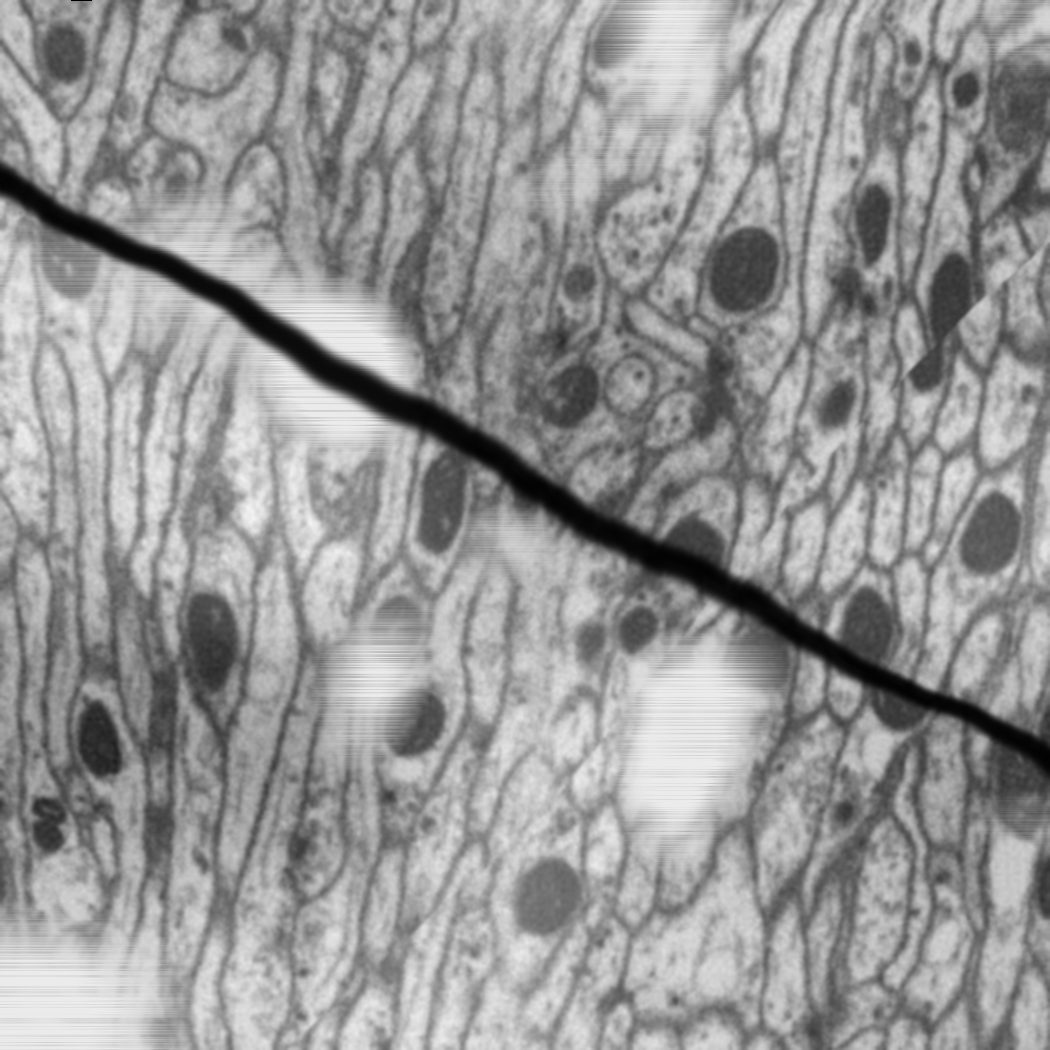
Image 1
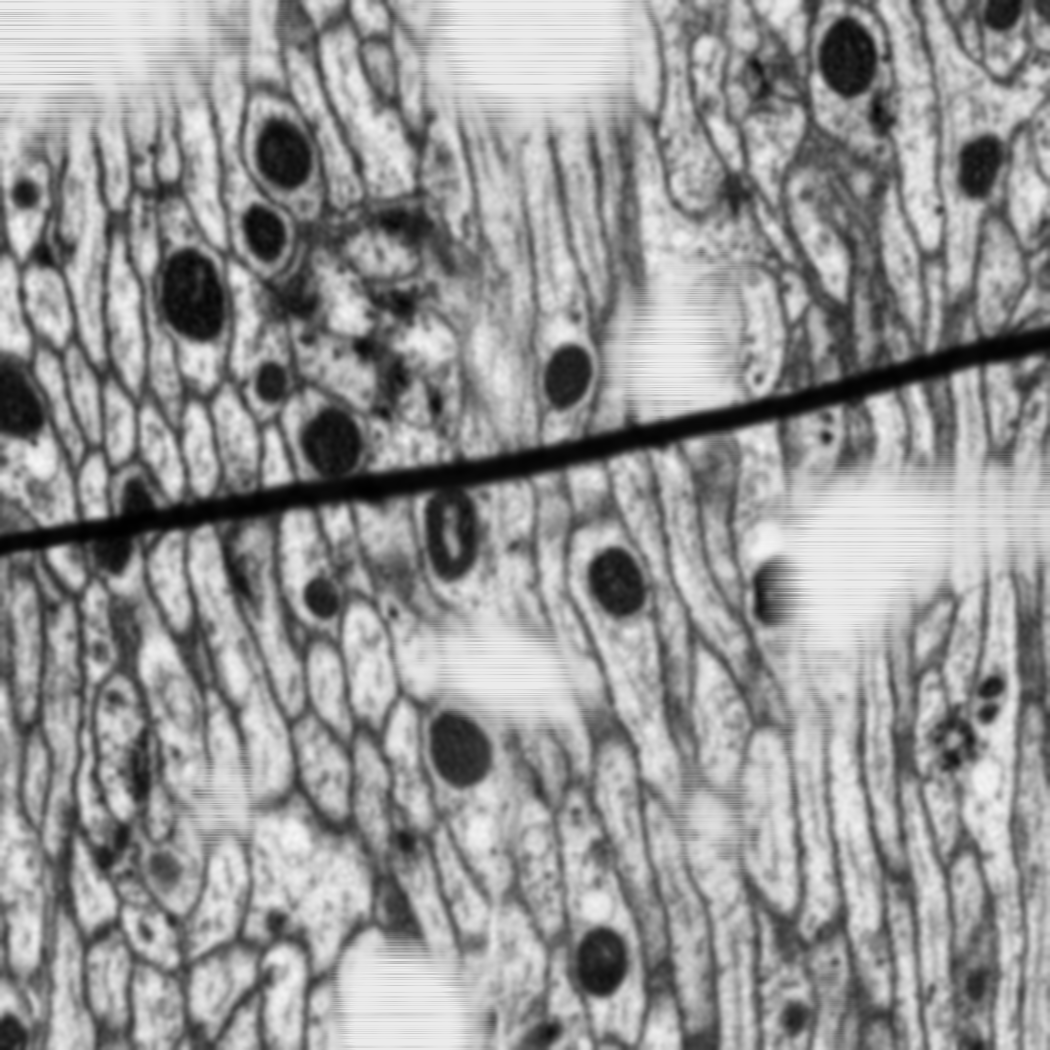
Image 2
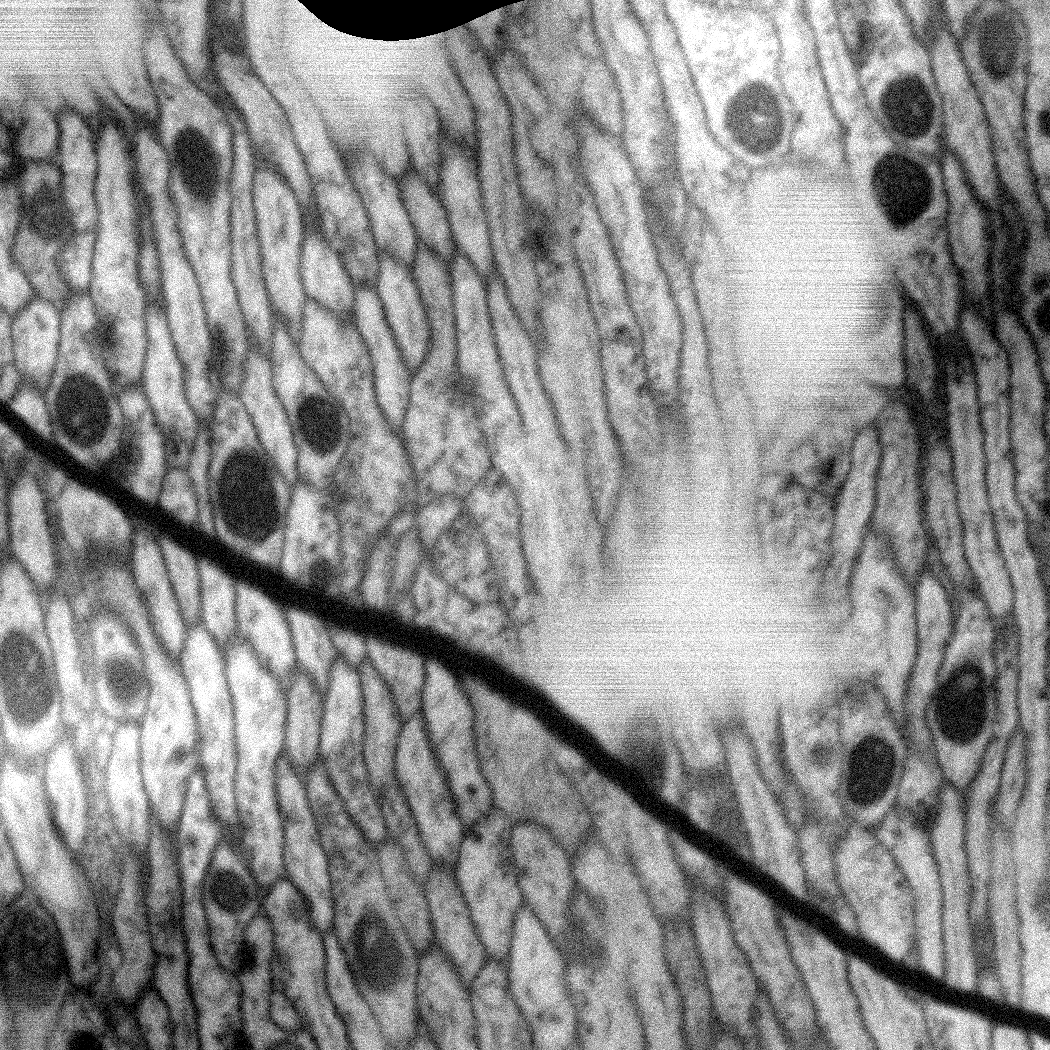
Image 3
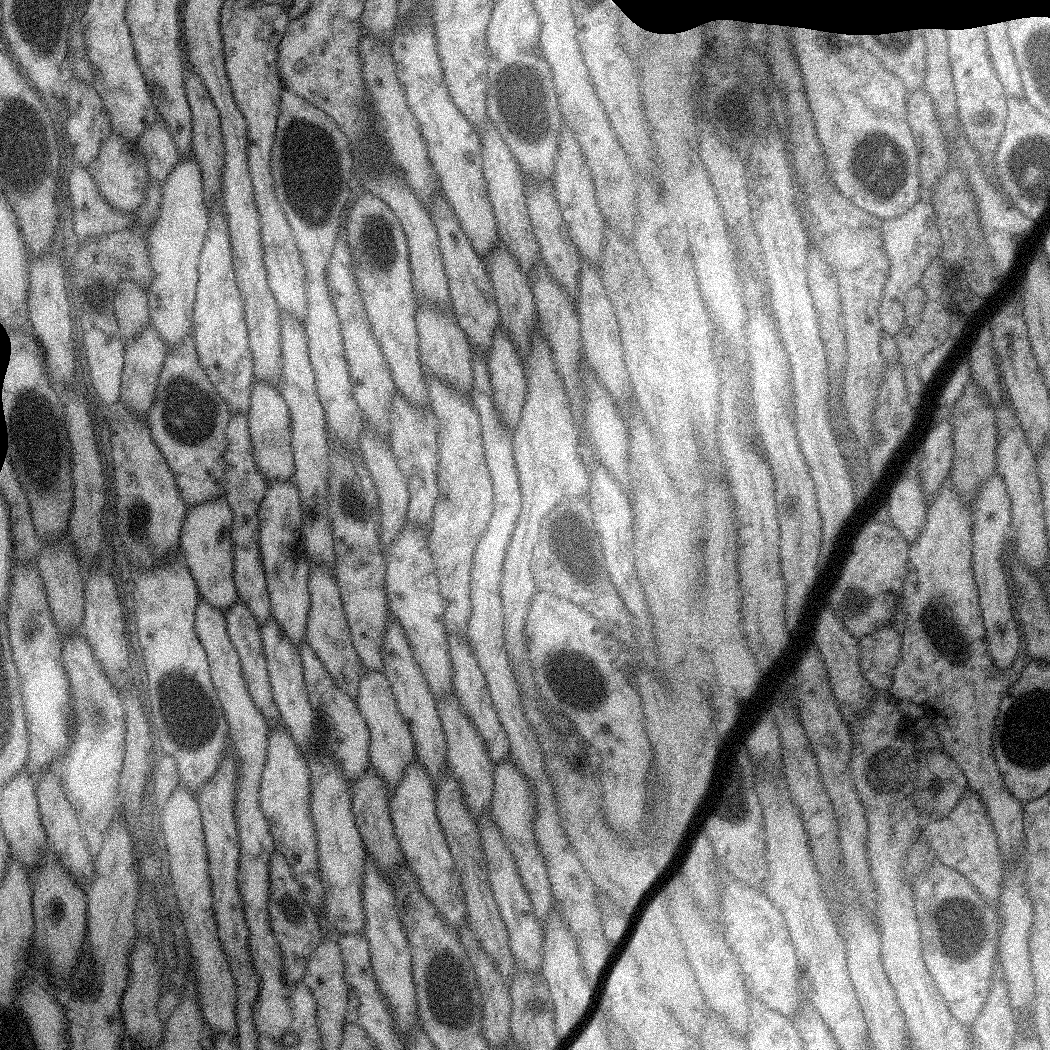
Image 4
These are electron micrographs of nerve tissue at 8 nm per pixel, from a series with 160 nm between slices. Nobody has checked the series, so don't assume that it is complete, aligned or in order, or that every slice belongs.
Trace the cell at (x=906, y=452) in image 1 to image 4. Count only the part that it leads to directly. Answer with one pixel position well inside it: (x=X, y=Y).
(x=288, y=688)

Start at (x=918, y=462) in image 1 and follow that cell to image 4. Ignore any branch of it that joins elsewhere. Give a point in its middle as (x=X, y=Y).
(x=244, y=632)

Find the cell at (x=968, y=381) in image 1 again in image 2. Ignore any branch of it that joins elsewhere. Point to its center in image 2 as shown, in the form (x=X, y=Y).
(x=46, y=303)

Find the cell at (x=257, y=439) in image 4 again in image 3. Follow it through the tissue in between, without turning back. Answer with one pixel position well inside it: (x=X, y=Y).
(x=162, y=380)

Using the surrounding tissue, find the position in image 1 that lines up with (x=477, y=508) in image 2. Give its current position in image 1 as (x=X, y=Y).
(x=561, y=638)

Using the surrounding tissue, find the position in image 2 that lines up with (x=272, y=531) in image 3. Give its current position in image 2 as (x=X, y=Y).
(x=217, y=339)

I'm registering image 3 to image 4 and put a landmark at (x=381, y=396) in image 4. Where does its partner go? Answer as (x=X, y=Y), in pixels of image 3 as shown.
(x=276, y=392)

